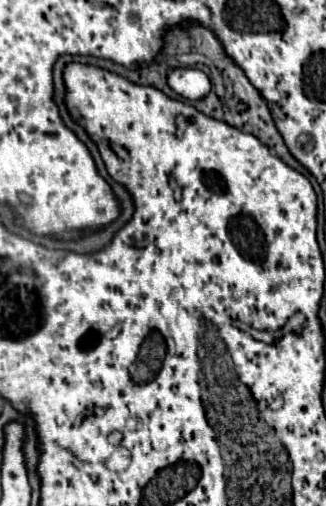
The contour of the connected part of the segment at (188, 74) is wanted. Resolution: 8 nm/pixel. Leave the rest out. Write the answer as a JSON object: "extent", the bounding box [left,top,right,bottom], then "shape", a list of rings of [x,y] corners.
{"extent":[167,68,212,99],"shape":[[[176,68],[168,75],[167,82],[176,93],[190,99],[204,99],[212,89],[208,75],[196,68]]]}

